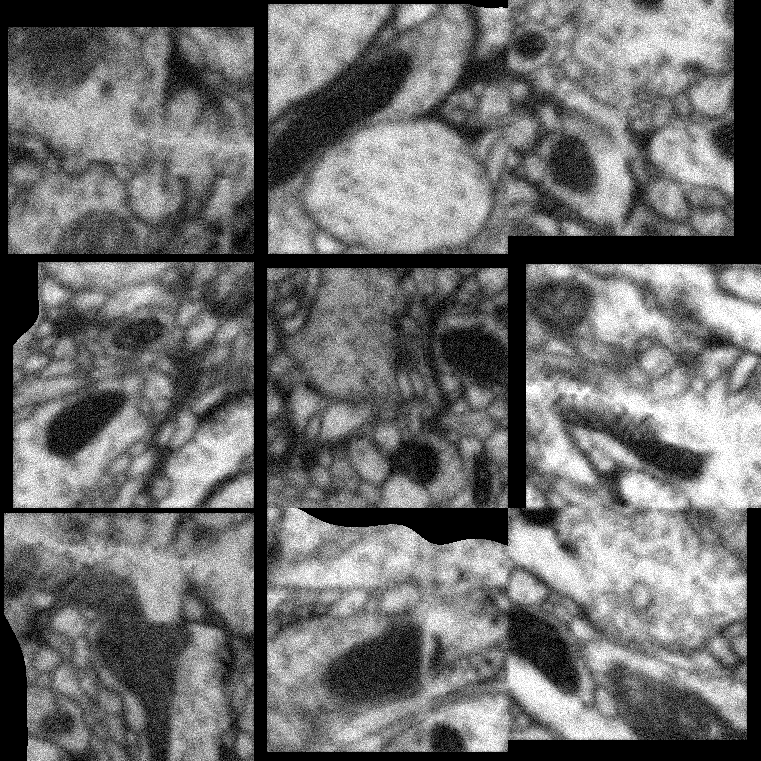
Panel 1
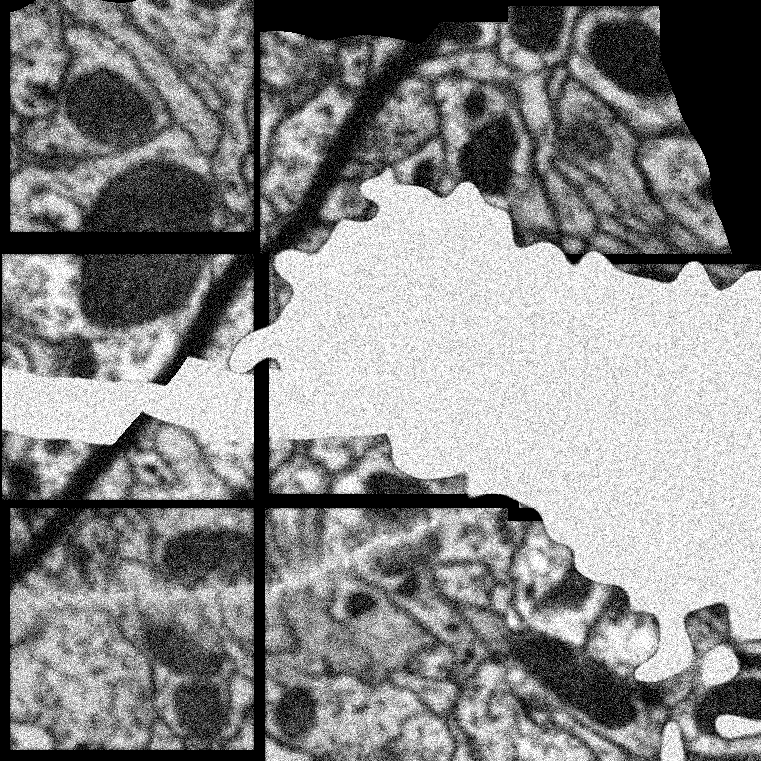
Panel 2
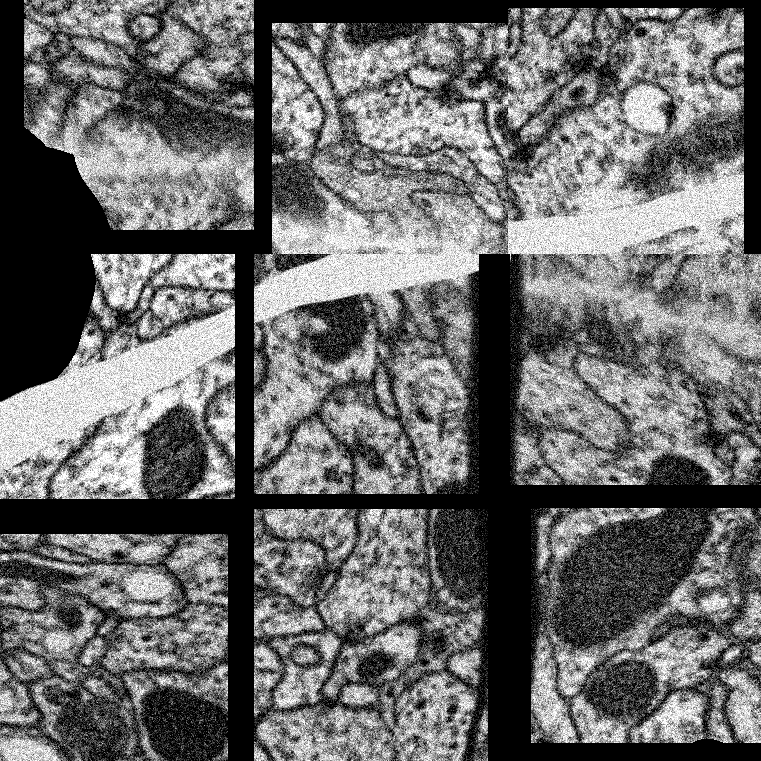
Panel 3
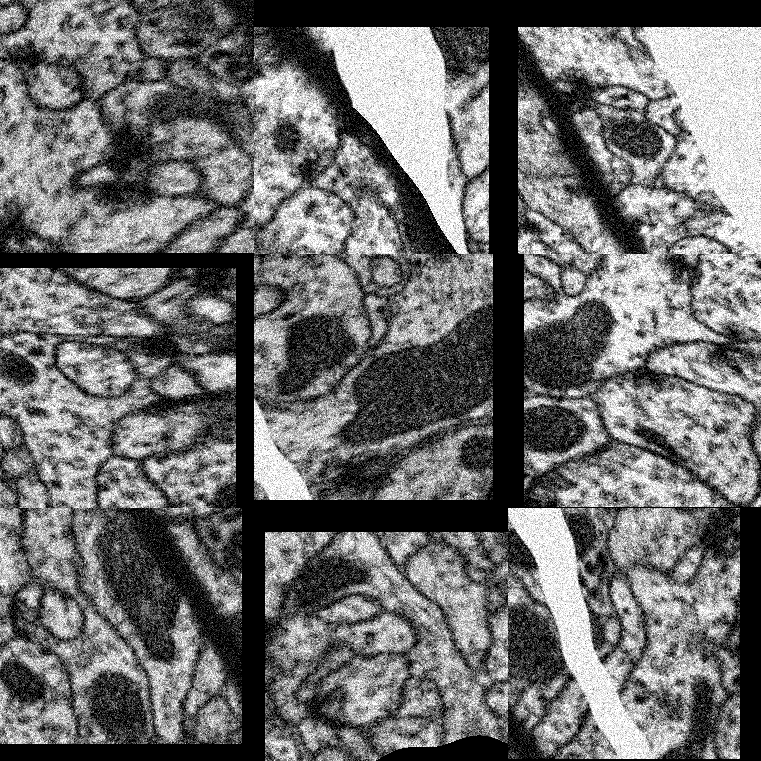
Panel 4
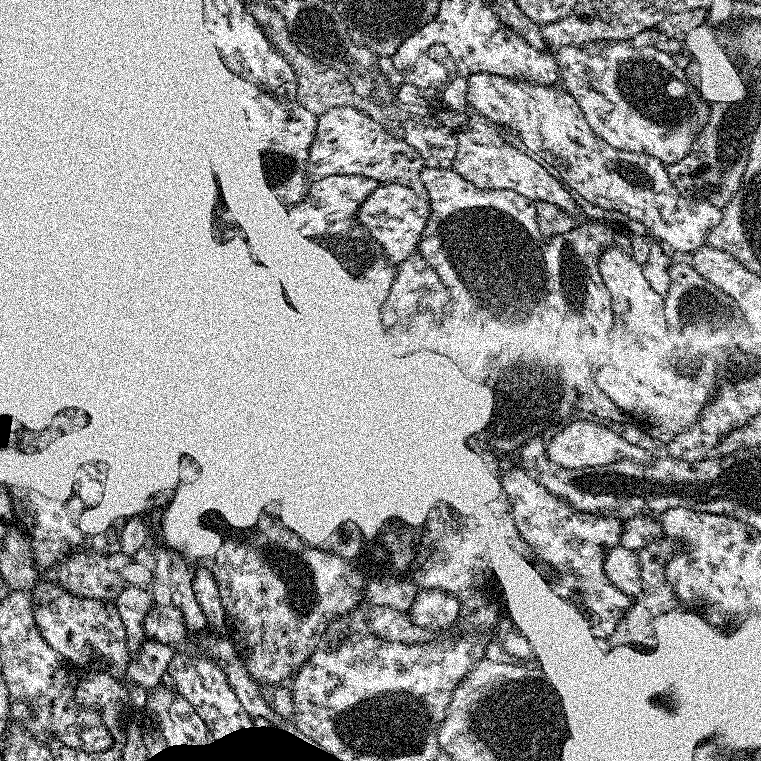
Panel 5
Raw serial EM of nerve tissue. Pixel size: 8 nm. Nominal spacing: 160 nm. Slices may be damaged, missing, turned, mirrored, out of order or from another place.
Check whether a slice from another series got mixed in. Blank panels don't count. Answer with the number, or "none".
1

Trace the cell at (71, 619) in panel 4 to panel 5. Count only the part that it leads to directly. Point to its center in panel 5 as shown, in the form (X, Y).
(394, 208)

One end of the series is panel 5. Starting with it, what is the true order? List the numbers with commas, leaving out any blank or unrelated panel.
5, 4, 3, 2

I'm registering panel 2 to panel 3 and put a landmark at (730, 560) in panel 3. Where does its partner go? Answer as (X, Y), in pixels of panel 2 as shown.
(55, 280)

